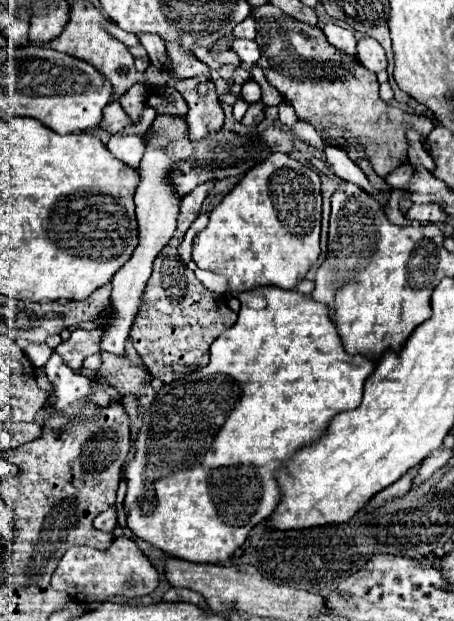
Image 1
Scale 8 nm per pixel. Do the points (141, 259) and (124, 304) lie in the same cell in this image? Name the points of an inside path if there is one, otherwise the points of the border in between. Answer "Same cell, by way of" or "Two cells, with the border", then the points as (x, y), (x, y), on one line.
Same cell, by way of (129, 280)

